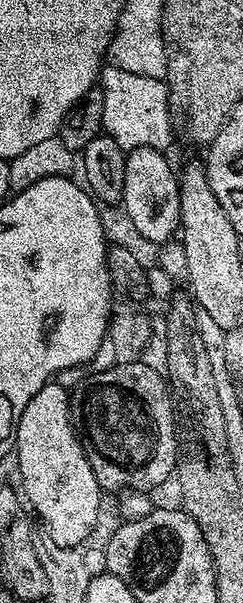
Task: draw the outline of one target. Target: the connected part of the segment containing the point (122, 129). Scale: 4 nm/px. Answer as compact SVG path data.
M106 65L101 72L99 88L104 96L102 129L119 144L121 150L128 152L135 147L151 147L168 151L173 140L174 123L166 81Z

